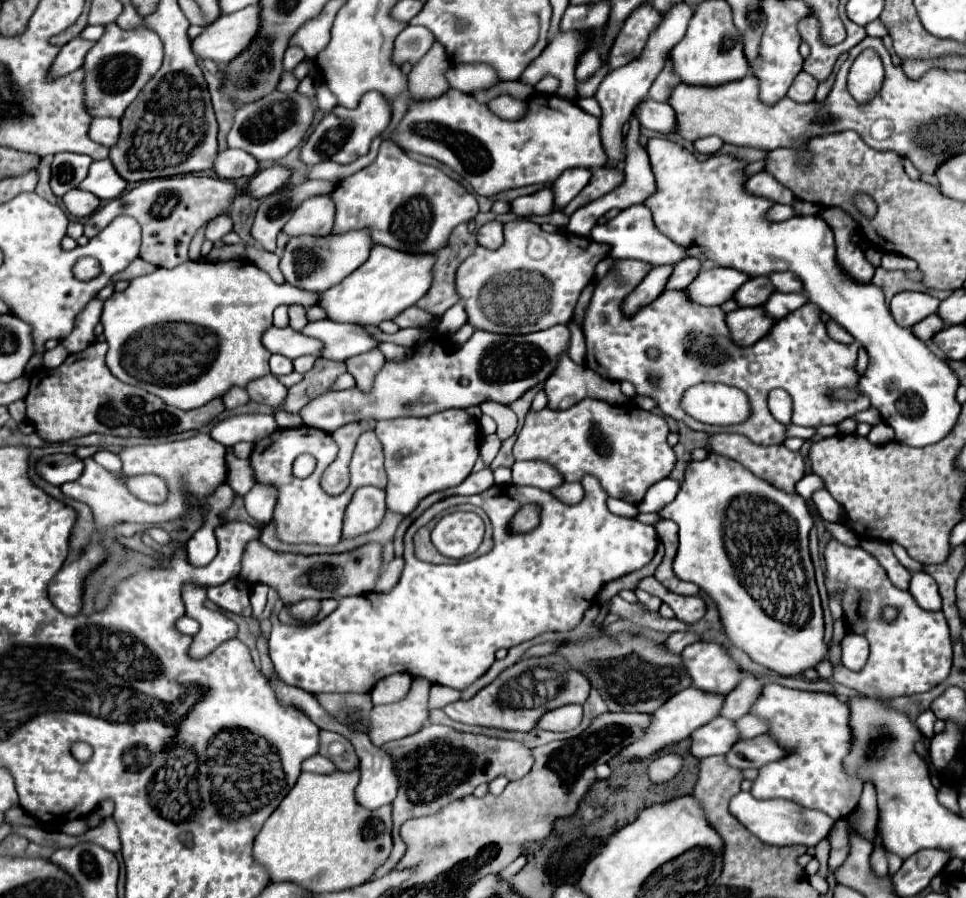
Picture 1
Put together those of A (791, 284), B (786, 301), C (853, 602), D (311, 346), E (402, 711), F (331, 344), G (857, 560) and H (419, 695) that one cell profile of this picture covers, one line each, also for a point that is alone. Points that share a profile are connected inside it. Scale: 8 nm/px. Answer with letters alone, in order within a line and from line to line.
A
B
C G
D
E H
F

